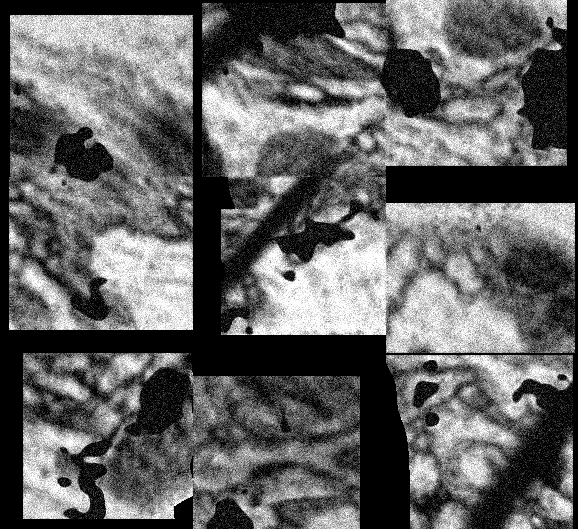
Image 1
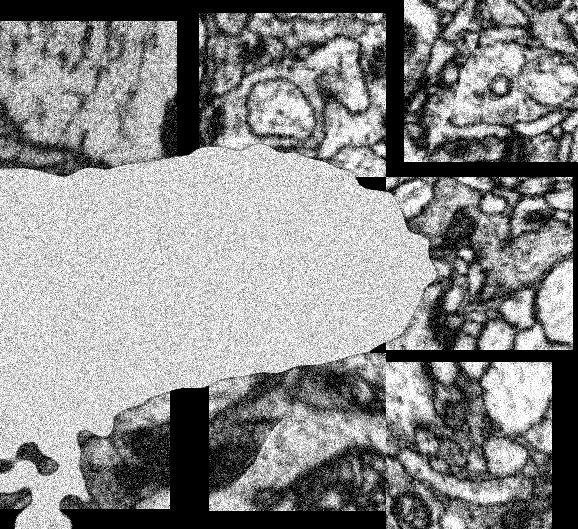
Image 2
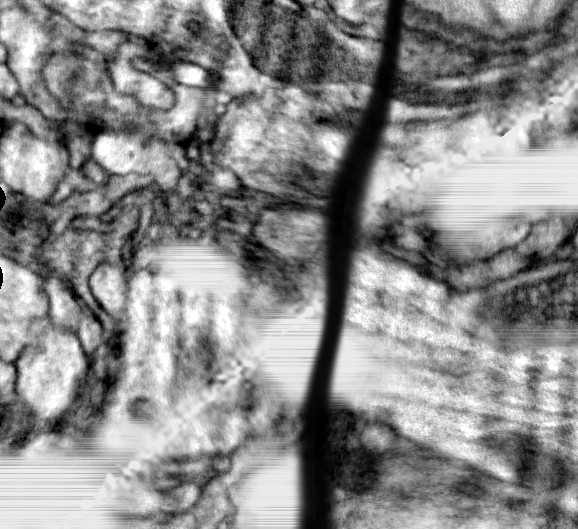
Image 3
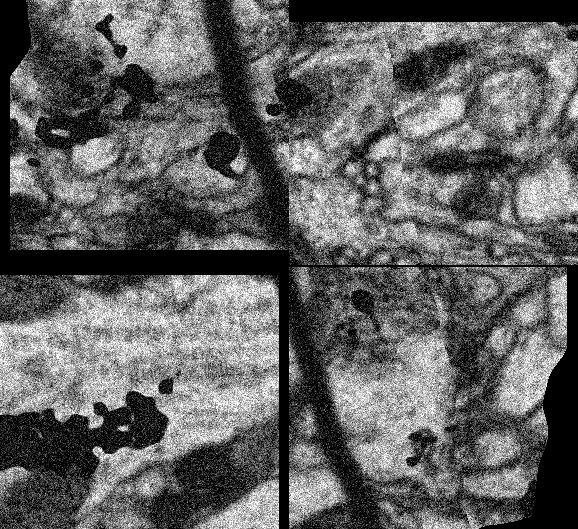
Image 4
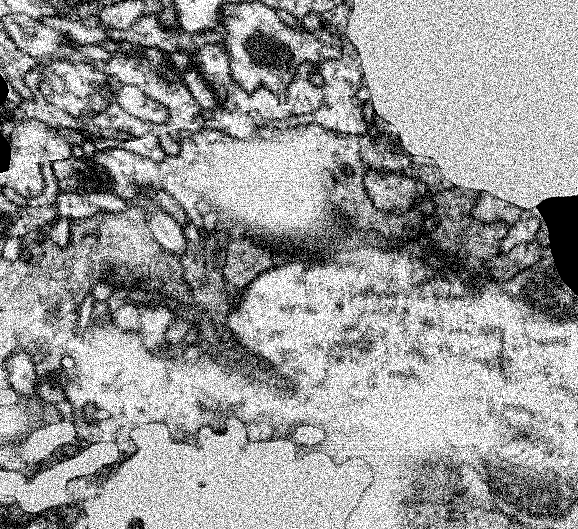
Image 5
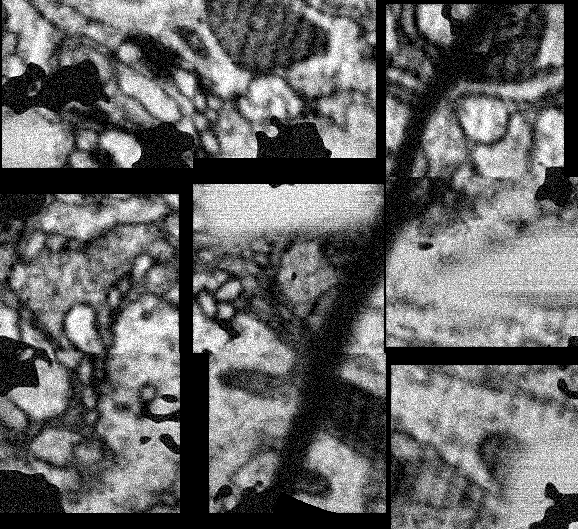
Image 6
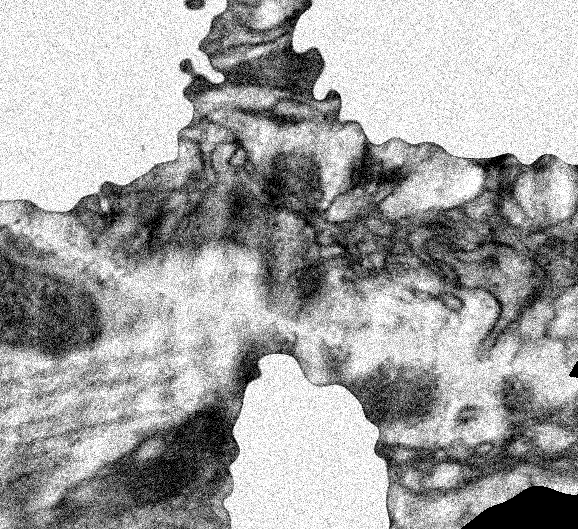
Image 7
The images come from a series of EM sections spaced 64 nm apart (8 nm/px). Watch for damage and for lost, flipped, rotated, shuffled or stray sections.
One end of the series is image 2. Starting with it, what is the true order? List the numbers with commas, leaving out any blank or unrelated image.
2, 5, 4, 6, 3, 7, 1

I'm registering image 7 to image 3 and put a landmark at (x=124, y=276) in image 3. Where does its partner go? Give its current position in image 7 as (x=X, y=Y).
(x=460, y=304)

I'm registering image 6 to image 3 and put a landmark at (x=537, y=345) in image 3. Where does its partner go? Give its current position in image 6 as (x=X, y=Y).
(x=533, y=311)

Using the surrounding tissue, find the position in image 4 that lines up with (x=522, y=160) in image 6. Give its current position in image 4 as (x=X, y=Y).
(x=58, y=189)

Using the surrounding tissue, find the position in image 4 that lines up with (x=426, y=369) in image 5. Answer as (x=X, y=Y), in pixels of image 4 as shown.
(x=152, y=388)

